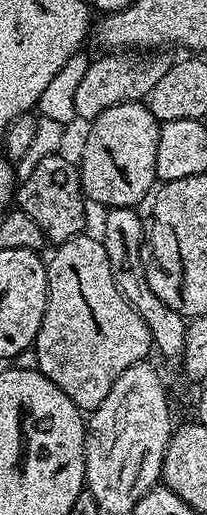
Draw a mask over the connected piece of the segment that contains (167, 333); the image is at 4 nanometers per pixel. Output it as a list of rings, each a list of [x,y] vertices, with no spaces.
[[[110,207],[105,214],[105,235],[100,236],[101,244],[107,249],[107,261],[111,261],[111,277],[115,277],[115,285],[119,293],[143,317],[143,325],[153,338],[153,347],[161,355],[166,355],[171,362],[180,364],[185,353],[185,342],[189,336],[186,316],[175,313],[171,305],[159,301],[151,285],[147,285],[145,261],[147,258],[147,227],[137,216],[138,212],[131,207]]]

